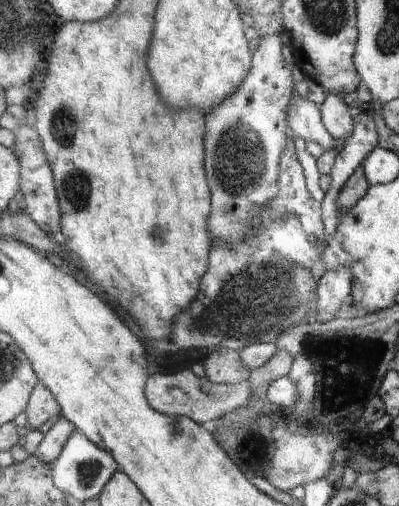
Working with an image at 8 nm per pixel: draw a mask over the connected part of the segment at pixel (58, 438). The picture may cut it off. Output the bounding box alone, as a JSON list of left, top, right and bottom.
[34,415,77,463]

